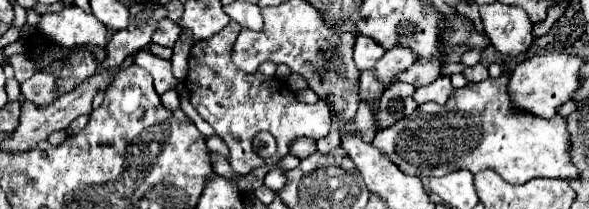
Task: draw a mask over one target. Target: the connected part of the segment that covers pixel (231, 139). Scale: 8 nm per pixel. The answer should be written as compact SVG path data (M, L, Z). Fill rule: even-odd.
M230 22L212 38L196 42L190 50L190 70L184 80L184 86L190 90L192 106L226 142L230 150L228 162L234 174L246 176L256 168L276 166L288 154L290 144L302 136L312 140L328 136L332 114L324 100L318 100L316 104L298 102L284 80L266 78L260 72L246 74L238 70L232 62L232 46L238 38L238 32L240 24ZM262 130L268 130L278 142L278 152L270 158L260 158L252 150L252 138Z

